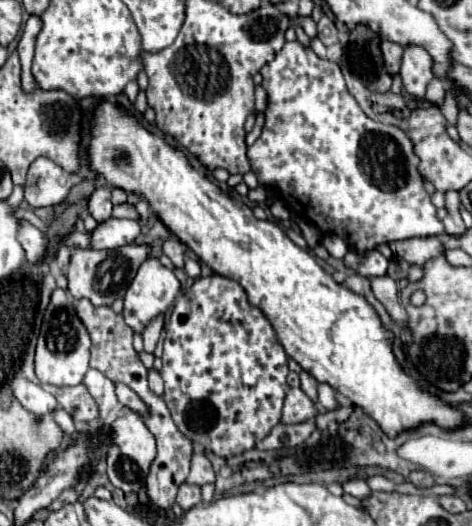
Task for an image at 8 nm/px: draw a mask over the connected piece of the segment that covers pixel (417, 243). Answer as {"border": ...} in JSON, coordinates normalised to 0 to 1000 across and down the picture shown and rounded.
{"border":[[[905,449],[905,452],[867,452],[850,460],[828,460],[828,475],[862,494],[867,502],[896,506],[905,494],[917,487],[930,487],[939,479],[939,464],[926,449]]]}

